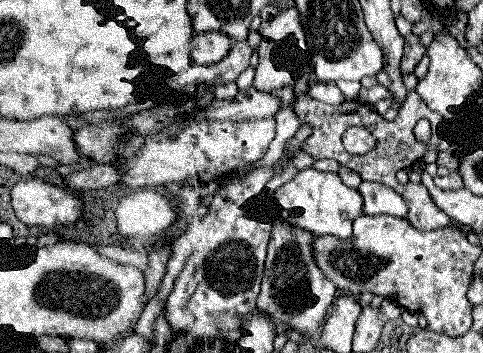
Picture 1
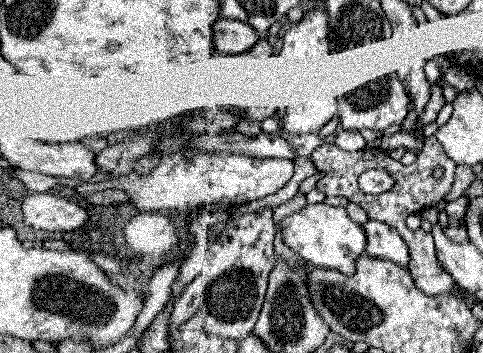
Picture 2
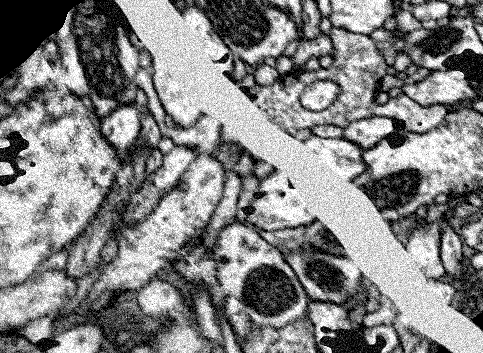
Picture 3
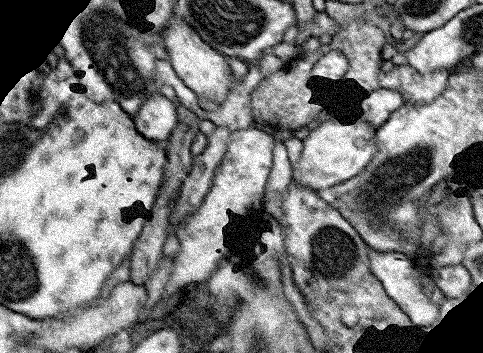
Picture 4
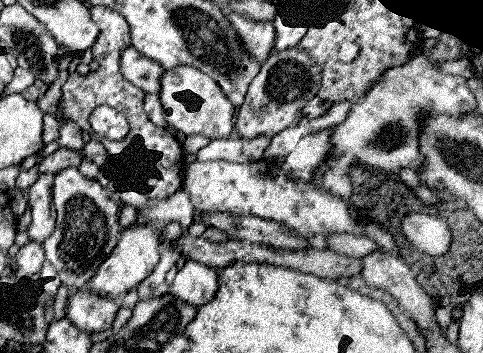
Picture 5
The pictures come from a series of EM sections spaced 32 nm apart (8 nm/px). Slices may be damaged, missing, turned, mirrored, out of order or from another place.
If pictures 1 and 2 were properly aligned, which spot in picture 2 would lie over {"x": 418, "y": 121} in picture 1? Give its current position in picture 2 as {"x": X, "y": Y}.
{"x": 434, "y": 165}

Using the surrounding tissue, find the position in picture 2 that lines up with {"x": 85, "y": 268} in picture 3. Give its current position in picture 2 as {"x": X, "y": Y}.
{"x": 115, "y": 163}

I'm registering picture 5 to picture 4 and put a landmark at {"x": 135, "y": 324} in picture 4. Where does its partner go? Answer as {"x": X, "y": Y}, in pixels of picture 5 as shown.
{"x": 402, "y": 258}

